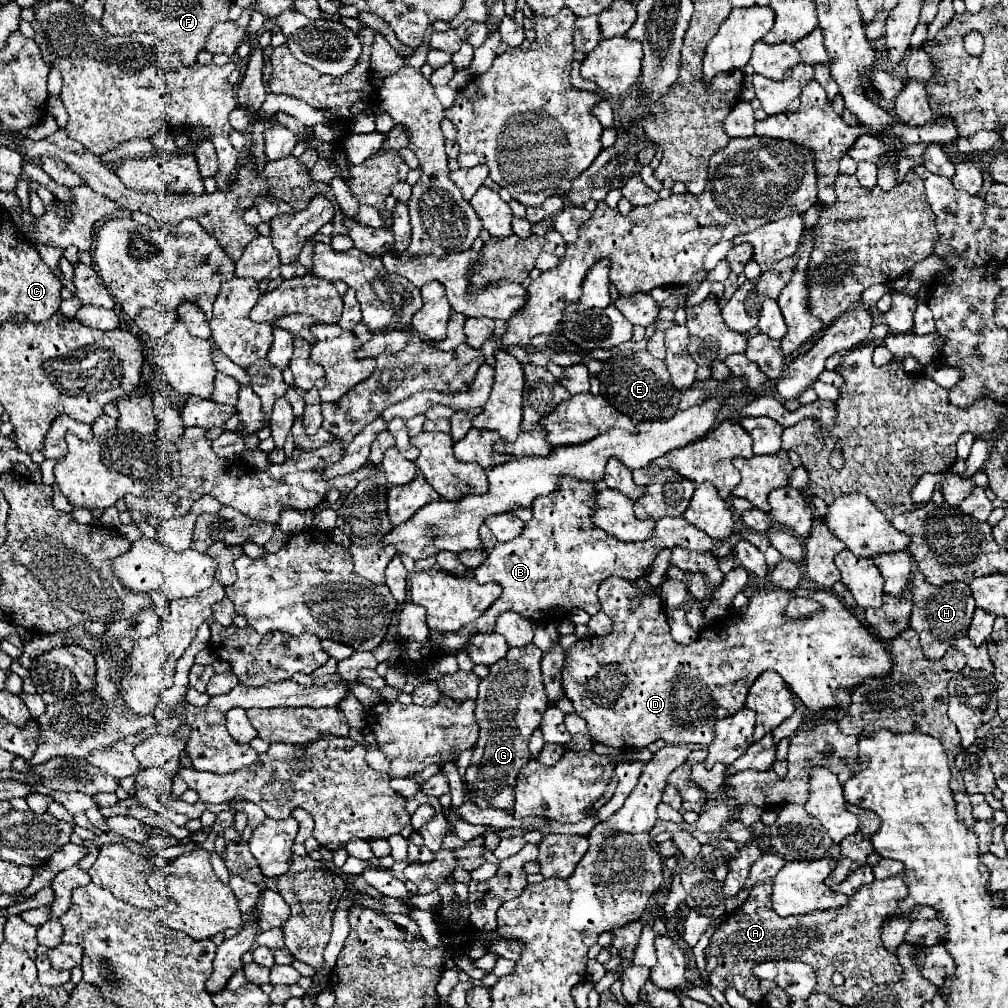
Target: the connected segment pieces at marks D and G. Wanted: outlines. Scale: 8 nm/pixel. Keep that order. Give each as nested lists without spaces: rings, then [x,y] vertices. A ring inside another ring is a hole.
[[[609,578],[605,580],[601,586],[599,586],[599,602],[603,606],[603,612],[607,612],[607,616],[613,620],[613,630],[607,634],[607,636],[589,636],[589,638],[583,638],[583,640],[577,640],[565,654],[565,666],[563,666],[563,690],[567,694],[567,698],[573,702],[575,706],[575,712],[587,720],[587,726],[589,726],[589,734],[593,736],[593,742],[595,744],[605,744],[605,746],[613,746],[613,748],[621,748],[621,750],[633,750],[633,748],[641,748],[641,746],[649,746],[651,742],[655,740],[665,740],[667,744],[701,744],[701,746],[707,746],[711,744],[713,740],[713,726],[717,720],[721,718],[727,718],[731,714],[735,714],[737,710],[741,710],[745,706],[745,696],[747,696],[747,690],[749,686],[753,684],[753,680],[763,674],[765,670],[773,670],[777,672],[789,686],[791,690],[799,696],[799,700],[811,710],[811,712],[825,712],[825,710],[833,710],[837,708],[837,700],[835,700],[835,694],[837,690],[845,688],[845,690],[853,690],[857,686],[861,686],[867,678],[887,678],[891,674],[891,668],[893,668],[893,660],[891,660],[891,654],[885,650],[885,644],[865,626],[861,624],[845,606],[843,602],[839,600],[839,596],[831,594],[831,592],[819,592],[819,590],[805,590],[805,588],[797,588],[793,592],[787,592],[787,590],[765,590],[765,588],[759,588],[755,590],[753,598],[749,600],[749,608],[747,612],[743,612],[743,616],[731,616],[731,618],[725,618],[719,622],[719,628],[717,628],[717,634],[711,632],[711,630],[701,630],[699,638],[695,640],[695,644],[689,644],[689,646],[683,646],[683,644],[677,644],[673,638],[671,638],[671,632],[669,632],[669,624],[667,624],[667,616],[663,606],[661,606],[661,600],[657,594],[649,596],[641,590],[637,590],[629,580],[621,580],[621,578]],[[797,596],[807,596],[807,598],[815,598],[817,602],[825,604],[825,610],[823,612],[817,612],[813,614],[811,618],[803,618],[803,620],[789,620],[785,622],[783,614],[785,614],[785,606],[791,598],[797,598]],[[633,598],[641,598],[641,606],[631,612],[629,610],[629,602]]]
[[[535,644],[509,648],[507,656],[493,664],[489,676],[479,684],[479,696],[475,700],[479,740],[473,748],[473,758],[465,774],[465,788],[471,794],[471,802],[479,808],[501,808],[513,814],[515,780],[531,758],[527,744],[547,710],[547,696],[543,692],[539,670],[541,654],[543,652]]]

